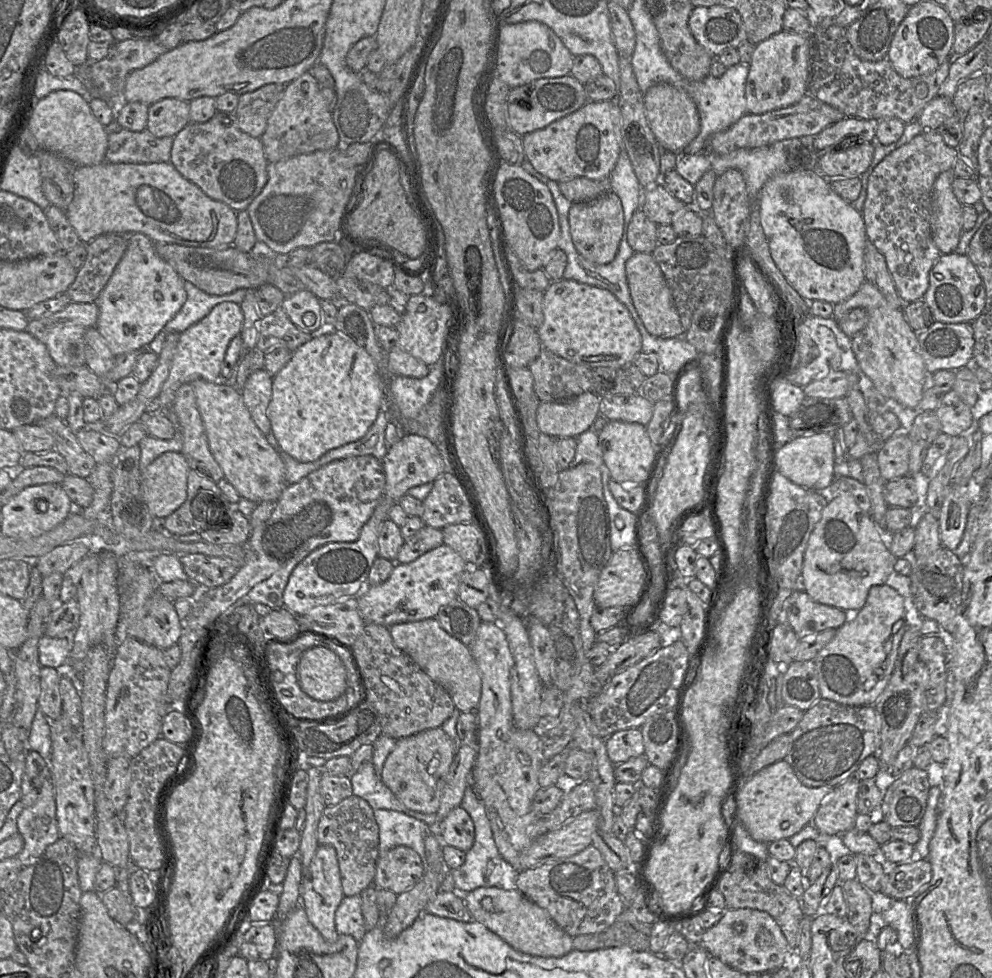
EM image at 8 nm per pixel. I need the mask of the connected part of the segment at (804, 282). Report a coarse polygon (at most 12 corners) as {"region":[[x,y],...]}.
{"region":[[810,165],[776,173],[758,208],[802,298],[865,282],[862,214]]}

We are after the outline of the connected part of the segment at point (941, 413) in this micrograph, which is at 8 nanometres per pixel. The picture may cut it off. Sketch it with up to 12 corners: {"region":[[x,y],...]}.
{"region":[[951,390],[935,410],[941,432],[960,436],[975,422]]}

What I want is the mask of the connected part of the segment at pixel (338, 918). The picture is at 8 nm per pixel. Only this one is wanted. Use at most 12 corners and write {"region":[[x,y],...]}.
{"region":[[361,894],[344,896],[335,913],[339,935],[360,943],[367,932]]}

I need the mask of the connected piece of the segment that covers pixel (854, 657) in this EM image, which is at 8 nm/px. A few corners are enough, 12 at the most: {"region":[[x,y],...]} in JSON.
{"region":[[872,586],[813,659],[821,698],[874,706],[906,630],[903,597]]}

